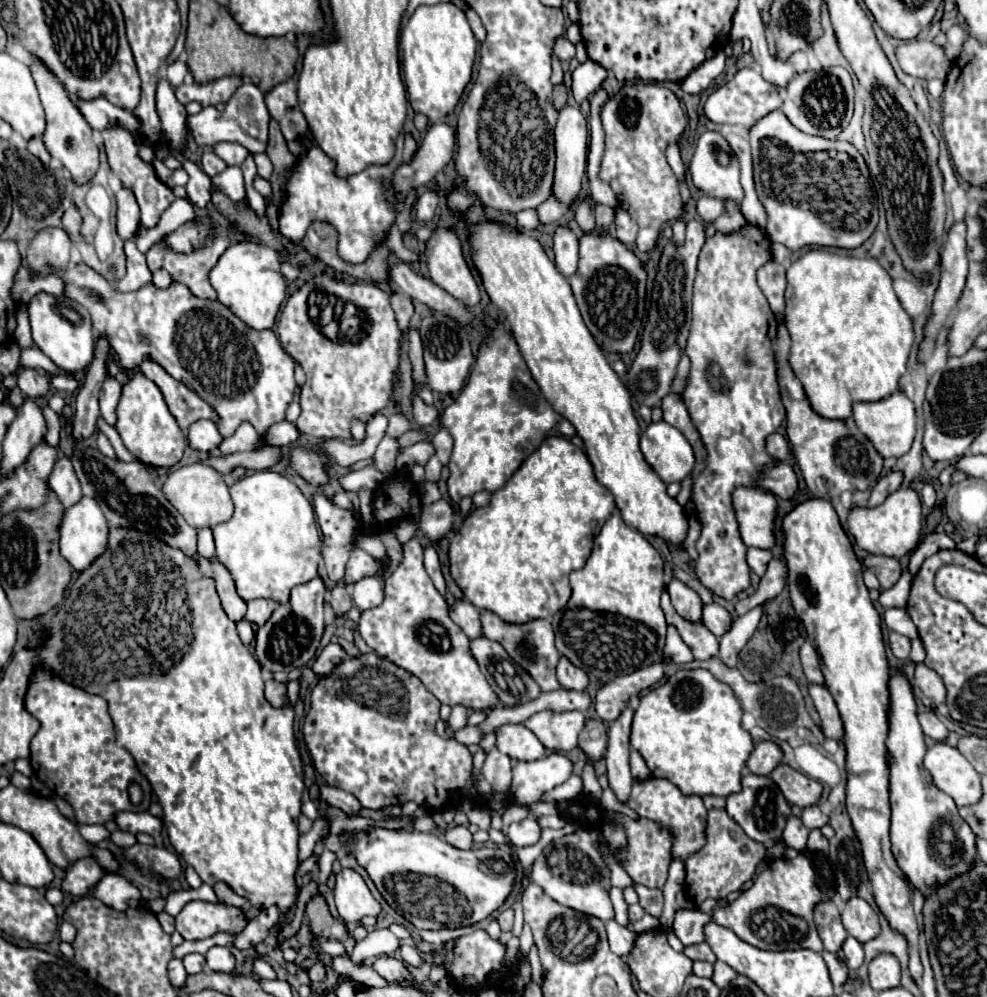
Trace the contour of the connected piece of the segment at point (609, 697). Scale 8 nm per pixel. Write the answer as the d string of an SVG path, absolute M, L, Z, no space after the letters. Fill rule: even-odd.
M664 661L660 663L654 663L652 667L646 667L646 669L638 669L636 673L630 673L630 675L622 675L622 677L616 677L614 681L610 681L608 685L600 687L596 697L594 697L594 707L596 707L596 713L602 721L614 721L620 711L624 709L626 701L636 695L638 691L644 691L648 687L652 687L656 681L662 679L664 675Z

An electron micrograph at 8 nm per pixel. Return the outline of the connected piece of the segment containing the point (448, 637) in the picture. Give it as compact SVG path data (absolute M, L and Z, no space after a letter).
M412 537L408 543L402 545L404 557L398 565L398 569L384 581L384 601L376 609L368 609L360 613L358 631L362 639L368 643L370 649L374 649L378 655L390 659L392 663L404 667L412 675L416 675L428 691L434 693L434 697L440 703L446 705L464 705L468 709L490 709L498 703L496 693L490 689L486 677L478 669L472 653L470 653L470 639L464 635L464 631L448 617L448 603L444 597L436 591L432 579L428 577L424 563L422 563L422 545L418 537Z

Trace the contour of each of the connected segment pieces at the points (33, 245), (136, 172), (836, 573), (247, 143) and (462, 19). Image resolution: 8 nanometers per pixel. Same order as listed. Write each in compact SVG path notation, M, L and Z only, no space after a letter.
M44 229L40 231L26 249L30 269L48 275L64 269L70 263L72 243L62 229Z
M112 127L112 129L106 129L102 131L102 139L104 139L104 147L106 147L106 155L108 155L108 163L114 171L114 175L122 181L124 187L128 187L134 195L136 195L136 201L140 205L140 213L142 213L142 219L140 219L140 225L146 227L146 229L152 229L158 225L160 221L160 215L172 205L172 201L176 199L172 189L168 185L164 185L156 173L154 173L154 167L144 163L138 155L138 149L136 149L136 141L134 137L122 129L122 127Z
M810 497L804 503L798 503L784 515L782 535L790 601L806 627L808 639L820 653L826 687L832 693L844 723L842 741L846 745L848 777L846 809L862 845L862 859L872 883L872 895L890 927L906 937L910 955L908 969L912 979L920 979L922 963L918 957L918 922L910 899L912 889L896 863L890 842L890 770L886 749L890 731L890 667L886 661L880 615L862 581L862 563L856 559L852 543L830 501Z
M244 81L244 85L238 87L238 91L232 95L232 99L228 101L228 105L222 113L216 111L216 107L204 107L200 113L186 117L188 131L190 131L192 139L196 141L196 145L212 149L222 141L234 141L234 143L244 145L250 153L266 151L268 123L270 123L270 115L264 105L264 93L252 81Z
M452 3L418 7L400 33L400 45L404 51L404 83L414 113L422 113L432 121L444 119L458 105L472 77L476 57L478 41L474 39L464 11Z

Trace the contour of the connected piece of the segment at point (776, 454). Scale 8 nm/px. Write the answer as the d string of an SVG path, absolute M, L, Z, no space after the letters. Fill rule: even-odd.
M772 433L772 435L766 437L766 451L768 451L770 457L774 457L778 461L784 461L790 453L790 445L780 433Z

